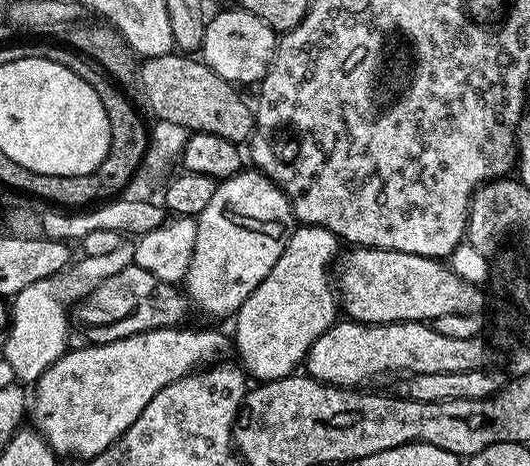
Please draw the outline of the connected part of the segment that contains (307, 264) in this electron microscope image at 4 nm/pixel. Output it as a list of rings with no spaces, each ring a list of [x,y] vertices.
[[[298,226],[283,249],[283,257],[275,261],[271,273],[237,310],[237,328],[231,331],[231,338],[235,355],[241,358],[240,366],[252,378],[268,381],[294,374],[304,364],[314,341],[333,326],[339,315],[339,299],[330,271],[339,255],[337,246],[335,233],[322,227]]]

